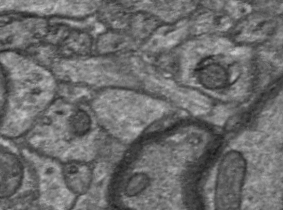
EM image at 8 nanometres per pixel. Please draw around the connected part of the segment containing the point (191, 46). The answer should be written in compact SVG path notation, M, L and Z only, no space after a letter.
M228 35L188 38L173 51L179 61L176 80L223 103L245 104L255 92L255 47L237 44Z

